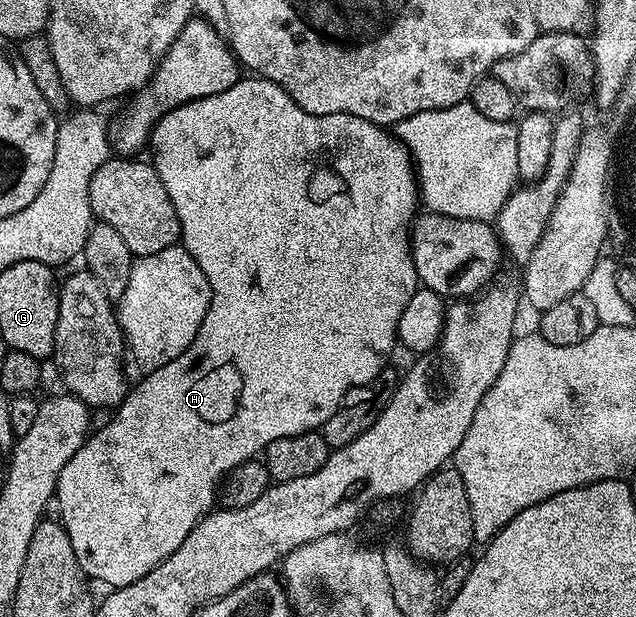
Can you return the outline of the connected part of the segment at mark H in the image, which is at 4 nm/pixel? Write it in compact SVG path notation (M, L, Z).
M247 78L237 80L234 86L230 86L230 90L222 90L213 96L203 96L201 100L191 100L177 108L169 108L157 120L156 127L152 129L151 163L156 165L156 173L158 178L162 178L162 186L166 186L166 194L170 194L170 202L174 202L174 210L178 214L178 222L180 223L182 247L190 253L194 262L198 262L202 274L206 274L206 278L210 282L212 305L206 310L206 318L202 318L202 326L198 326L198 334L194 338L194 342L190 342L190 346L186 350L182 350L182 354L178 354L178 358L174 358L174 362L166 362L166 366L151 369L145 375L148 377L137 388L135 385L124 397L120 407L111 413L112 421L109 424L102 425L100 429L97 427L84 441L84 444L78 450L78 454L74 454L74 458L70 458L70 462L66 462L66 466L62 466L62 474L56 483L55 494L58 504L60 500L59 519L63 523L66 534L70 534L70 542L74 542L74 558L78 558L78 566L82 566L85 576L92 582L101 580L102 583L108 584L109 589L121 588L130 582L138 582L138 578L150 574L150 570L154 570L154 566L158 566L163 560L170 558L170 554L174 554L174 550L178 550L178 546L182 546L182 542L186 542L186 534L190 534L190 530L194 530L196 523L203 516L207 516L209 512L213 511L212 488L219 489L228 473L235 470L239 464L259 457L264 449L270 446L270 442L274 442L278 438L290 438L298 435L301 431L314 432L323 429L324 423L344 404L344 396L351 388L371 385L374 377L383 368L389 367L388 355L391 354L392 347L395 349L398 344L396 338L398 318L402 314L406 302L410 302L410 298L415 294L418 287L414 262L412 261L409 232L410 225L418 212L418 209L416 209L416 204L418 208L418 181L416 169L412 163L412 155L405 148L404 143L393 135L387 127L374 122L366 122L366 118L354 118L354 114L322 114L321 116L310 114L298 107L274 82L263 78L248 79L252 80L247 80Z

